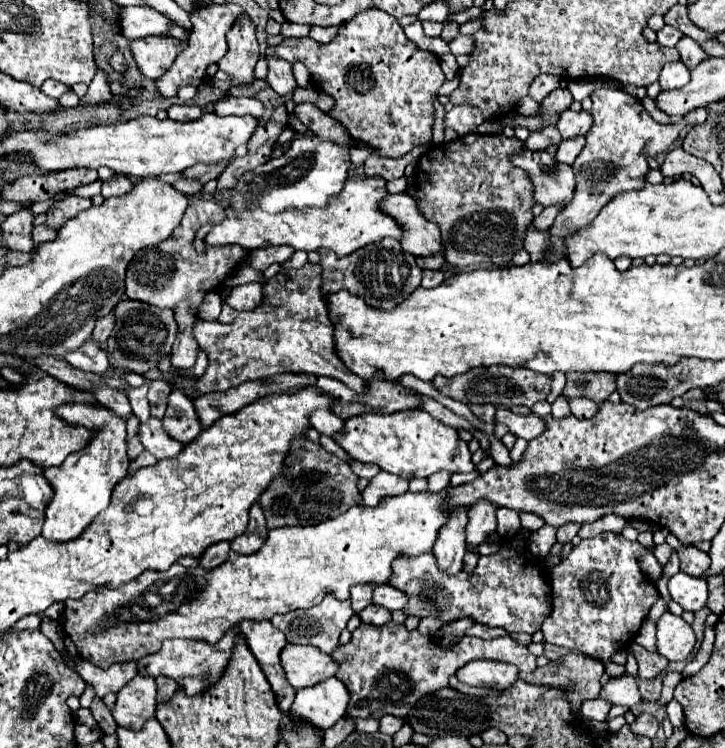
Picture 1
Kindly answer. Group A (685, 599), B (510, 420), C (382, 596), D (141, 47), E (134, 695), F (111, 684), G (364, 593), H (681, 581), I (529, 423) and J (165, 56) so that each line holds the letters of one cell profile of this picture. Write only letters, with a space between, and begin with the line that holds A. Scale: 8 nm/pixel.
A H
B I
C
D J
E
F
G

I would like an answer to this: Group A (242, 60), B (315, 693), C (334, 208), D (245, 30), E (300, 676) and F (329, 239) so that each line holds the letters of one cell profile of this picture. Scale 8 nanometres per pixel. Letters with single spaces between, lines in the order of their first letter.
A D
B
C F
E

